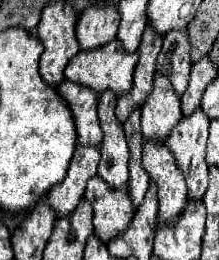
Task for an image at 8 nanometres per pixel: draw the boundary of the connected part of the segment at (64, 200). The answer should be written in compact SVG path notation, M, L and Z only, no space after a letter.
M77 145L69 171L63 183L55 185L49 191L49 203L57 209L57 217L69 215L85 193L87 181L97 173L97 165L101 159L101 149L91 145Z

